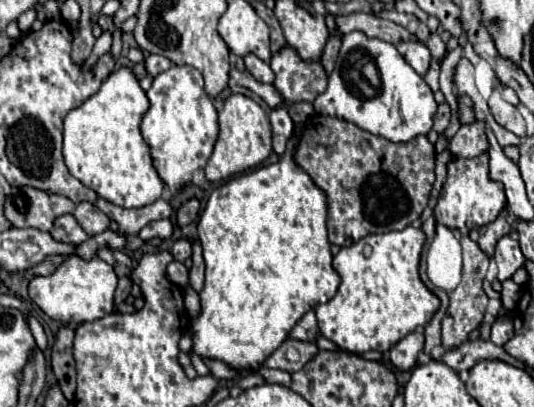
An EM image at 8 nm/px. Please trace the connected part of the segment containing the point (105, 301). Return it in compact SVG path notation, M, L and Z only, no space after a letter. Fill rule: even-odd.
M70 256L64 264L56 268L50 276L36 276L30 280L28 292L30 298L54 320L62 320L66 324L82 324L82 322L94 322L102 320L104 316L112 314L116 310L114 292L118 286L118 276L110 264L106 264L100 258L92 258L90 262Z

